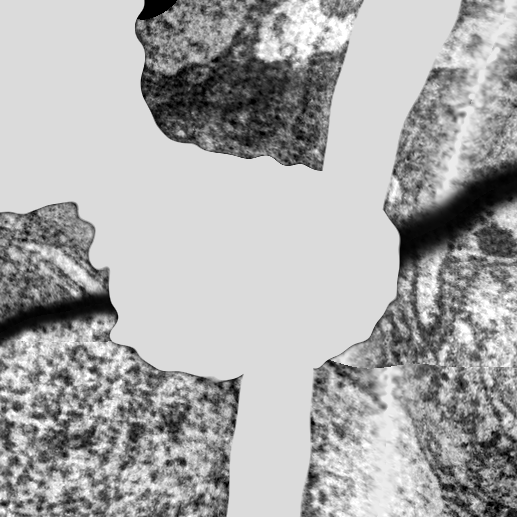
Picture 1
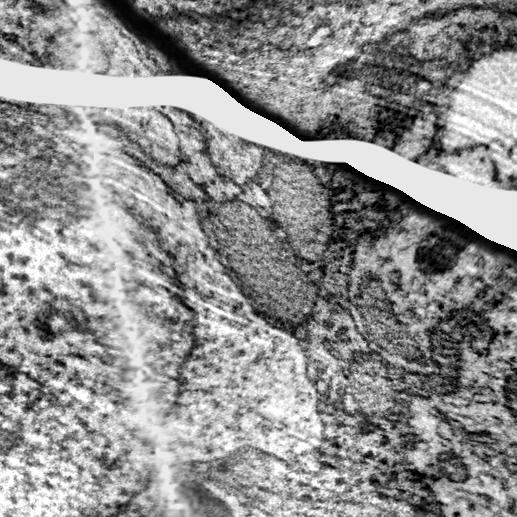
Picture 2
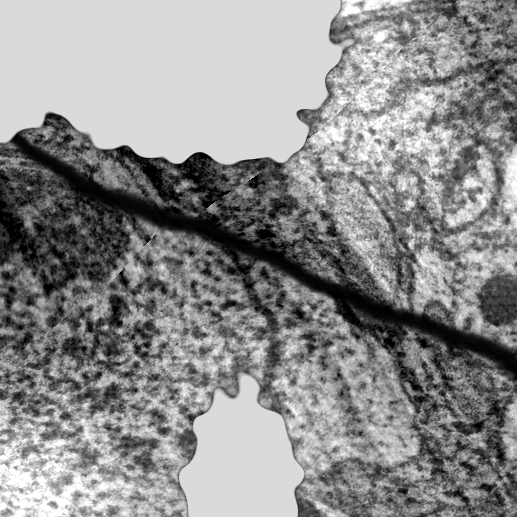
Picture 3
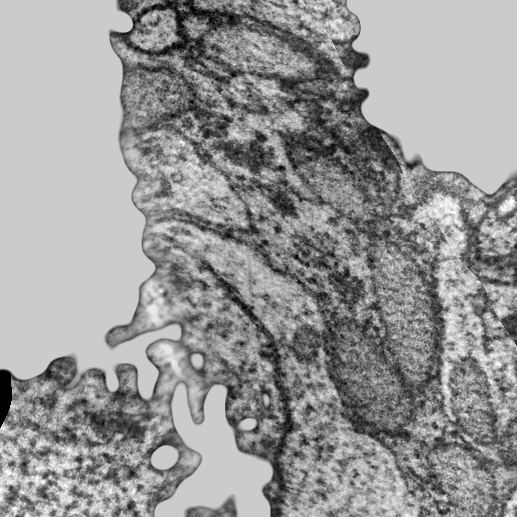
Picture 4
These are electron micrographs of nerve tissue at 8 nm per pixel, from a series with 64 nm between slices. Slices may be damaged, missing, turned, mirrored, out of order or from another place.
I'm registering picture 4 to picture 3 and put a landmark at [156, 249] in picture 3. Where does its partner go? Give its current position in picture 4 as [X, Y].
[194, 316]

